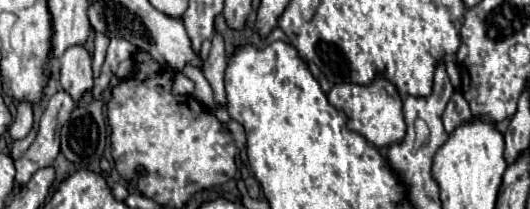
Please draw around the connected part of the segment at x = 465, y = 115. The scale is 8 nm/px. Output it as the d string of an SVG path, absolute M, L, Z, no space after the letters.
M455 91L447 103L447 109L443 113L443 125L445 125L445 131L451 133L455 127L459 127L461 123L469 121L473 117L471 109L469 109L469 103L465 101L463 93L461 91Z

